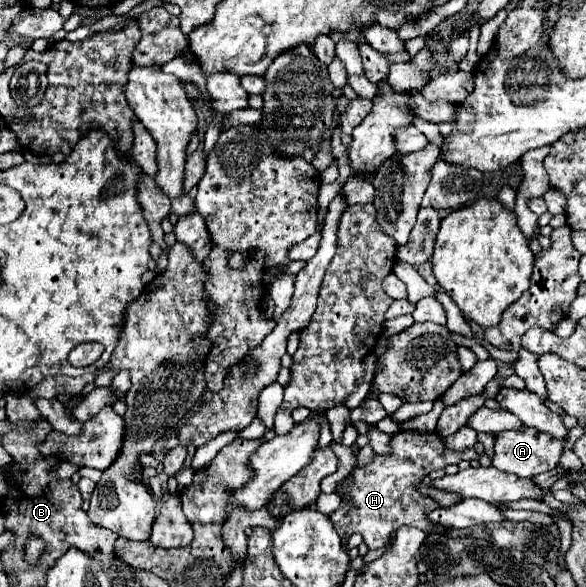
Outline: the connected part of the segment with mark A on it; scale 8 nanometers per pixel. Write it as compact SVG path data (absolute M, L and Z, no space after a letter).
M522 427L522 431L500 431L494 435L494 455L492 465L500 471L510 471L518 477L534 477L538 473L550 471L558 465L558 459L562 455L564 441L554 439L552 435L546 435L544 431L530 431L530 427Z

